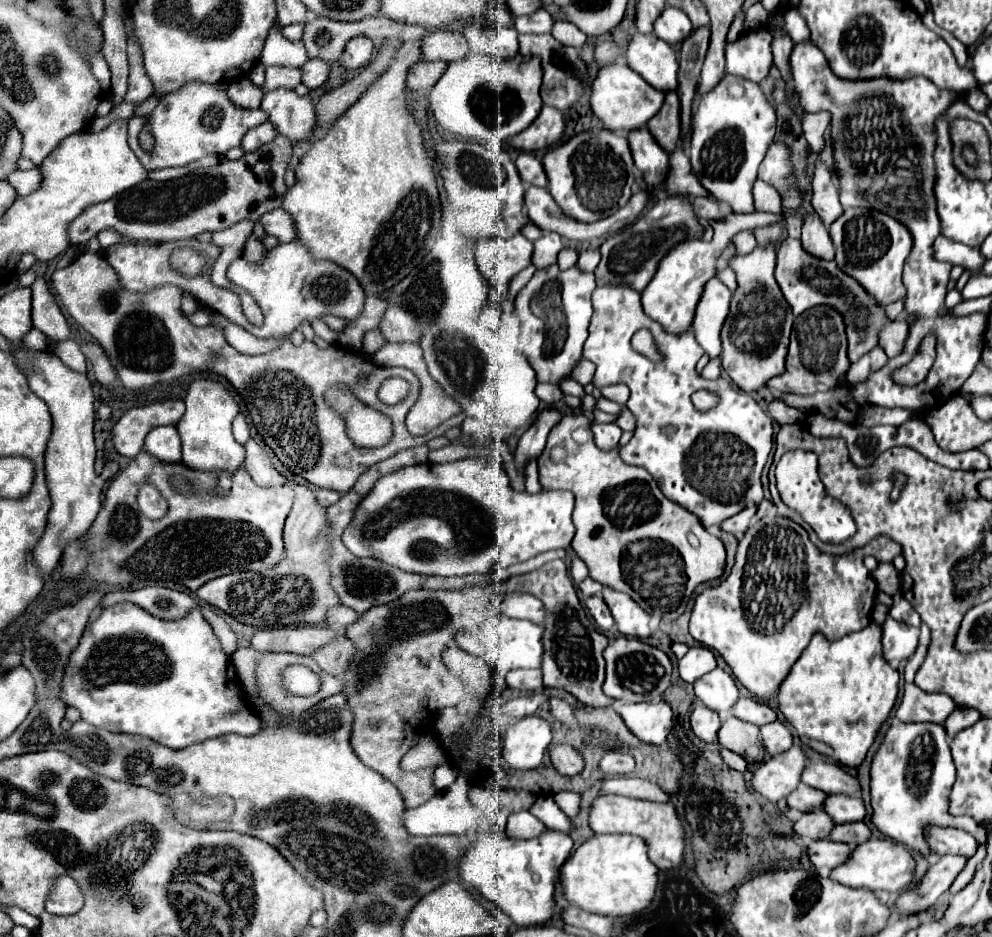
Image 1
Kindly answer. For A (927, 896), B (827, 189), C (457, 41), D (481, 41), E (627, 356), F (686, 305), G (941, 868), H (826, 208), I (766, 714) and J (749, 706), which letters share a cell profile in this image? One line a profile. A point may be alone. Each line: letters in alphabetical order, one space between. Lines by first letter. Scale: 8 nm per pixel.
A G
B H
C
D
E
F
I J

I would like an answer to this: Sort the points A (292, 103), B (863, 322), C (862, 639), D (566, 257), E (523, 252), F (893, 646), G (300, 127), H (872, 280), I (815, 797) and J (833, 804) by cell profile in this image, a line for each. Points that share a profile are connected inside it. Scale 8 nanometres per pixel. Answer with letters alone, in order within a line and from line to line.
A G
B
C
D
E
F
H
I
J

